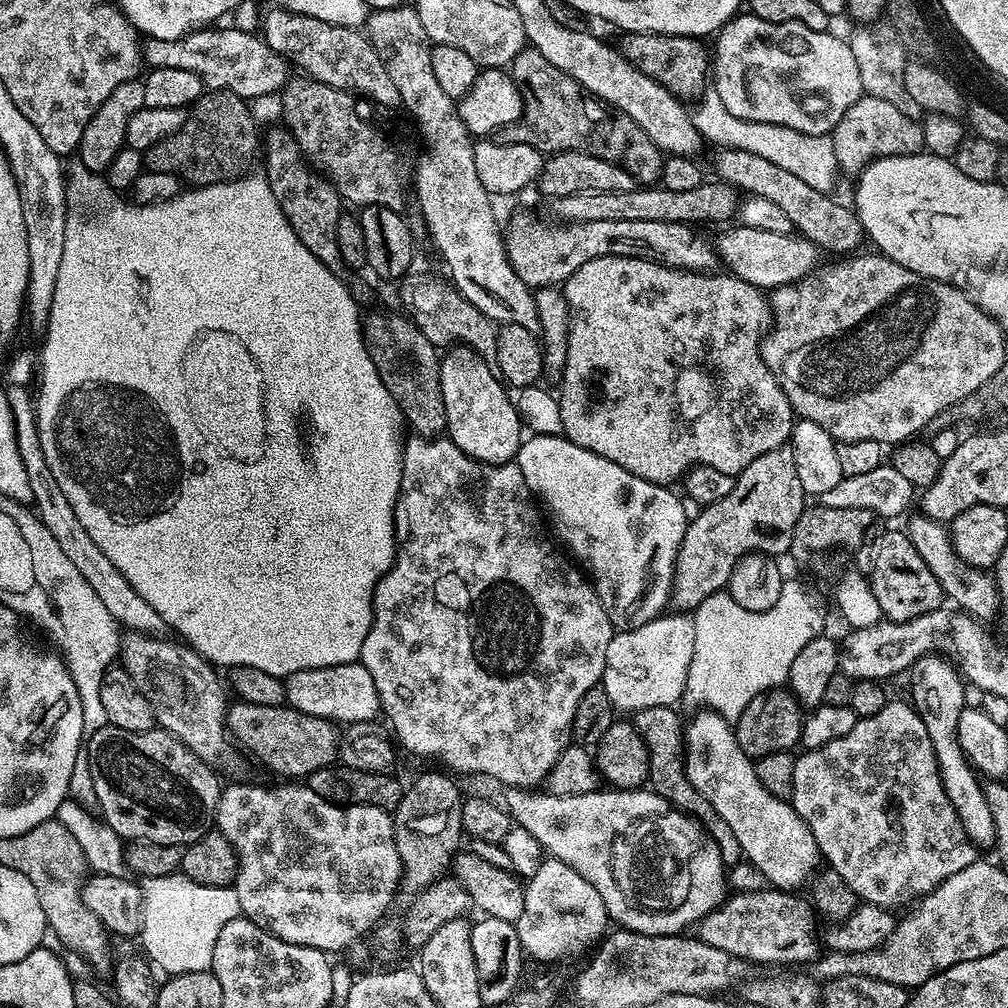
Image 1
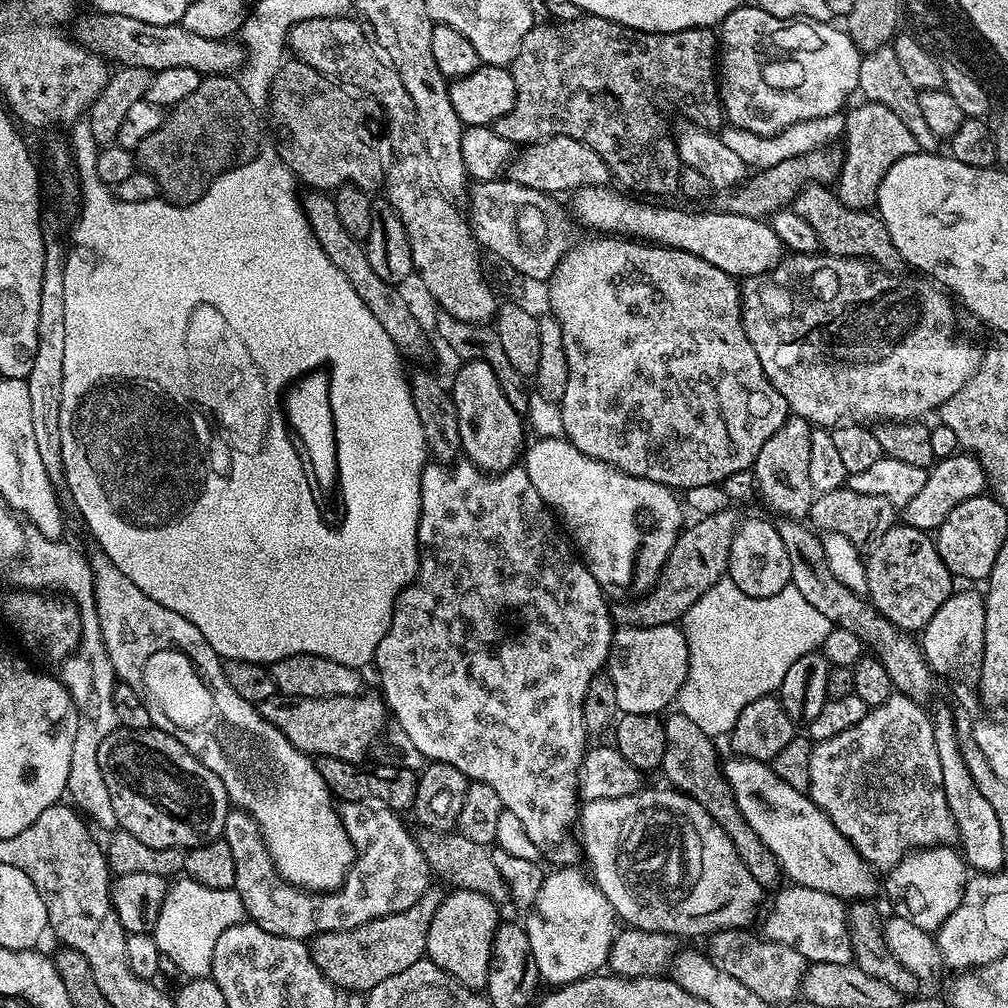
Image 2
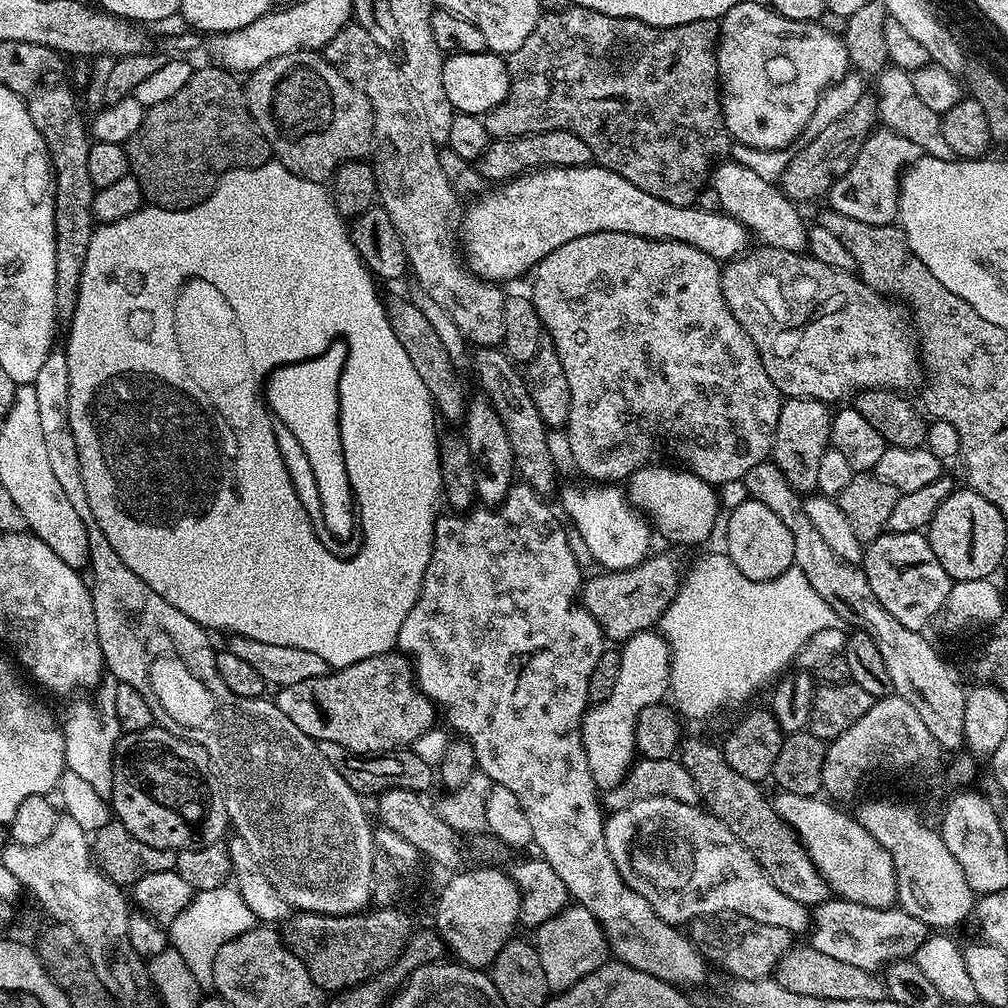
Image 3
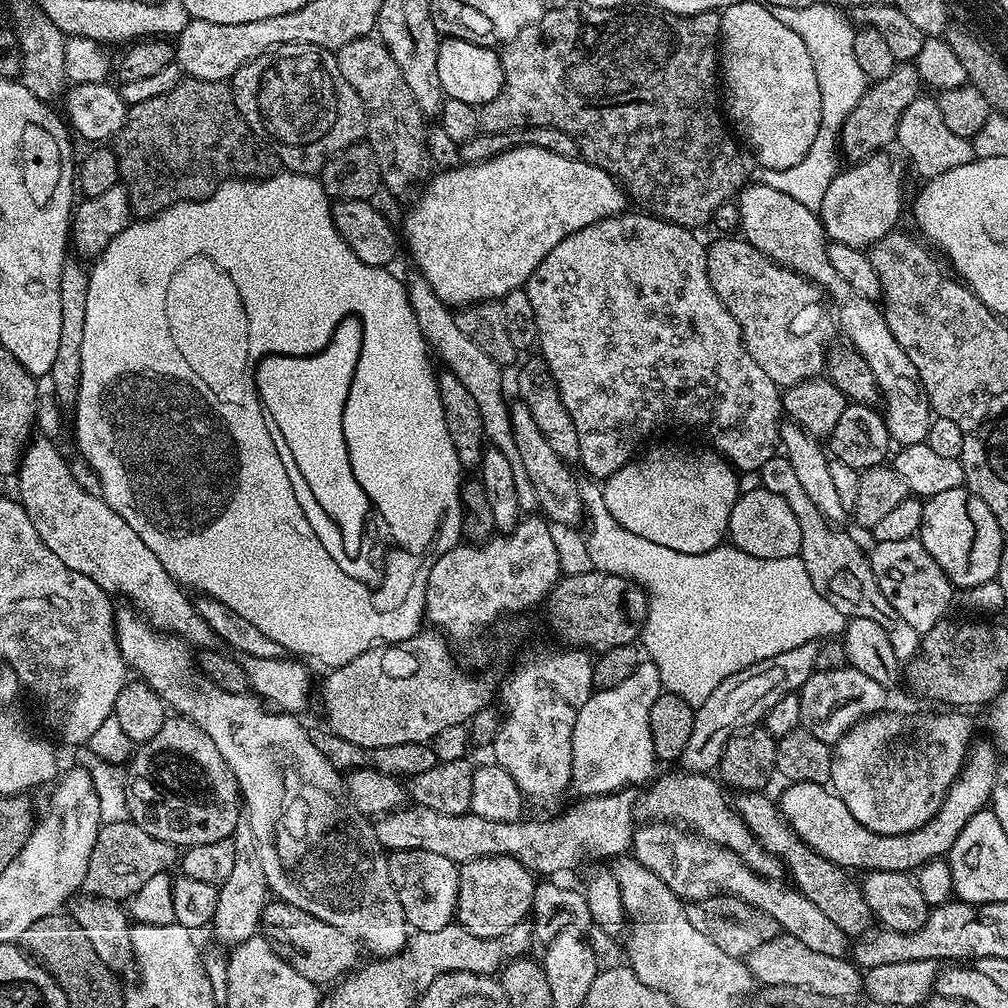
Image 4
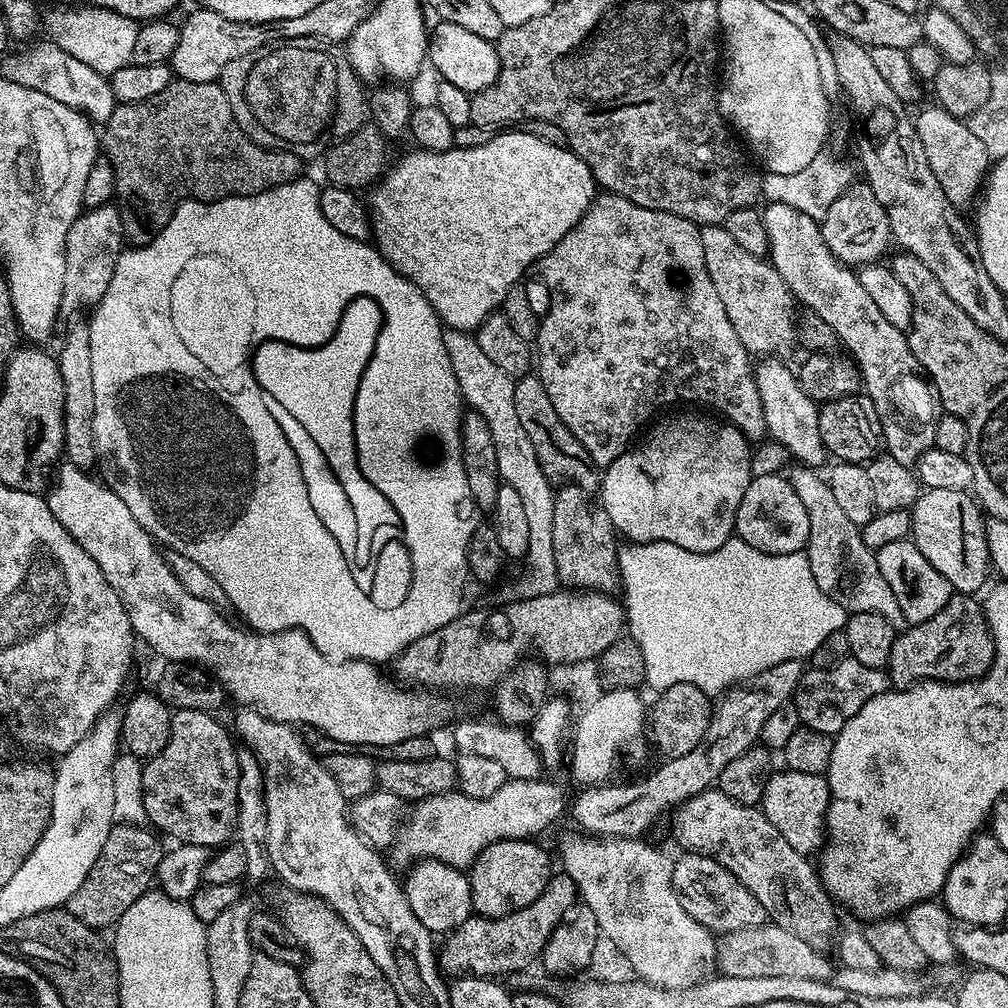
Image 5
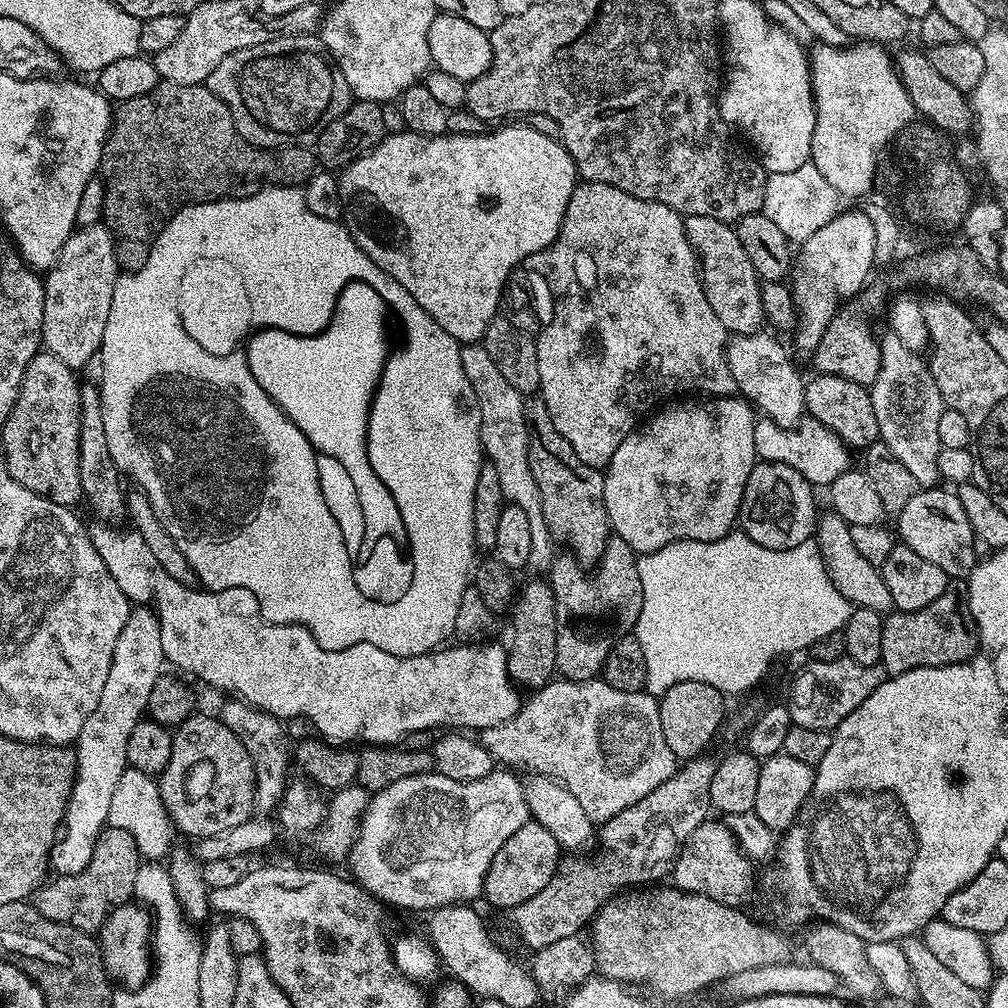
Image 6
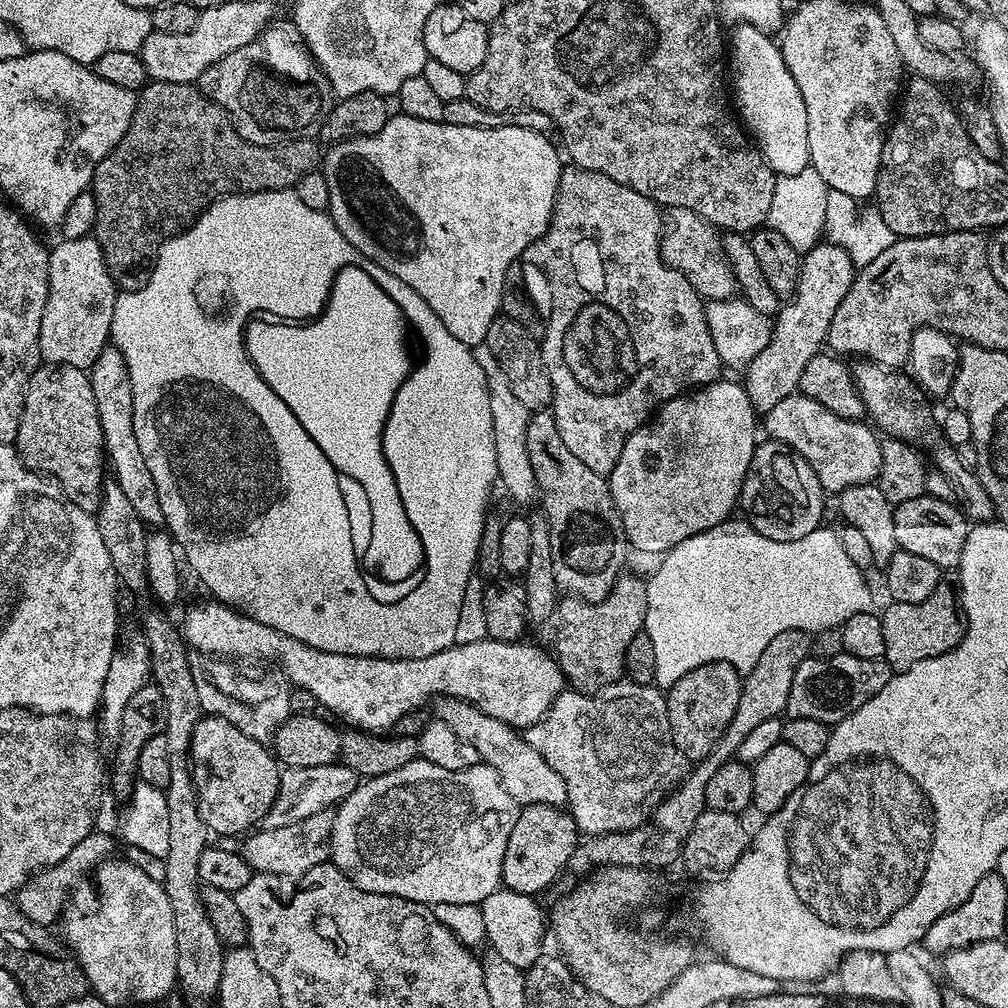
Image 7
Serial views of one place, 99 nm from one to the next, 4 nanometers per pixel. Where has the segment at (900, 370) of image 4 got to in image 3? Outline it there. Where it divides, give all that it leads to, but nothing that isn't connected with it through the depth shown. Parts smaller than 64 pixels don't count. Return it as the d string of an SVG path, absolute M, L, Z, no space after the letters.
M728 158L717 163L710 173L711 191L718 194L720 211L737 220L742 227L756 236L765 248L781 248L791 252L804 252L808 242L808 228L800 217L795 203L781 192L775 183L758 178L754 170L746 170L737 160Z

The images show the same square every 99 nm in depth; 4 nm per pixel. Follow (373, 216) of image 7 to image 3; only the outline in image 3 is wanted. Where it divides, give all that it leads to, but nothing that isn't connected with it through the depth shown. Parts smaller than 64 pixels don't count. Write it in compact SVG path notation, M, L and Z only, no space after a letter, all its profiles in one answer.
M599 166L583 168L538 168L525 172L507 181L503 186L496 186L492 193L473 199L472 205L462 212L462 255L469 268L483 280L505 282L516 280L520 275L531 273L546 254L558 250L574 238L582 238L595 232L625 232L638 234L651 240L677 240L686 242L714 258L717 262L735 260L749 247L750 233L734 218L725 212L711 212L699 206L687 208L662 202L646 190L638 190L634 182L626 182L622 174L614 174Z

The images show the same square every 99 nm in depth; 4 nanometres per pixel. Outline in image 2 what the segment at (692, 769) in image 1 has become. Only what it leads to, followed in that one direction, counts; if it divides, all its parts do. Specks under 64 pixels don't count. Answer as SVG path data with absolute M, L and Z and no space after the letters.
M725 759L724 781L730 786L742 818L762 838L770 854L780 864L781 873L792 884L834 894L845 902L868 900L876 892L877 873L857 854L854 846L830 822L807 791L790 786L765 761Z

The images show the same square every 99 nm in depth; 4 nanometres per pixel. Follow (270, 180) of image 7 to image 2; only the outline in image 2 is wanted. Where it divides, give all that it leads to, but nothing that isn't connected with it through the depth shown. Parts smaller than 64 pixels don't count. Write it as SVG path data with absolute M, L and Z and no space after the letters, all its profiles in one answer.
M205 75L198 90L167 109L162 126L142 138L134 150L139 167L154 178L163 199L193 204L222 174L255 158L262 137L258 111L246 98L236 78Z

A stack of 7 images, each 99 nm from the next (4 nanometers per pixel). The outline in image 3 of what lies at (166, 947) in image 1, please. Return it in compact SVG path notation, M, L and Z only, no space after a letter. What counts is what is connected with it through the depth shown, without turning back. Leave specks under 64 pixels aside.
M232 886L196 892L192 901L174 918L170 925L170 944L178 954L182 954L182 962L190 966L190 974L199 982L201 989L215 989L214 958L218 958L218 950L226 942L246 934L257 927L258 919L250 907Z

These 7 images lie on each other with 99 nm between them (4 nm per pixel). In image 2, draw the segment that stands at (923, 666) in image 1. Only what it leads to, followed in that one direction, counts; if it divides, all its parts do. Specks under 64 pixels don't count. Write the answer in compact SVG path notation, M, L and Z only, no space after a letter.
M944 708L931 709L934 726L934 746L938 750L938 762L942 765L942 786L946 790L946 802L950 806L950 814L954 814L958 848L963 860L973 873L1000 872L1005 867L1002 858L1002 829L998 827L998 817L990 807L990 802L982 798L978 786L974 786L974 778L970 778L970 769L966 767L966 758L962 758L962 750L956 733L956 716Z

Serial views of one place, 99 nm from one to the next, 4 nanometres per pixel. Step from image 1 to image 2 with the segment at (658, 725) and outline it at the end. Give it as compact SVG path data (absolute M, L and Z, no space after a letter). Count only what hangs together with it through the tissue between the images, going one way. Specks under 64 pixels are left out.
M679 710L673 711L673 716L663 717L666 736L666 754L662 765L662 773L669 785L677 792L685 792L690 798L694 798L707 812L726 830L730 842L734 842L734 850L738 850L738 858L746 862L746 870L754 874L754 882L758 882L765 890L776 890L781 887L782 873L780 864L770 854L768 847L750 830L746 818L738 810L736 800L732 797L732 791L728 783L724 781L721 757L716 757L716 748L713 737L707 736L703 730L686 714Z

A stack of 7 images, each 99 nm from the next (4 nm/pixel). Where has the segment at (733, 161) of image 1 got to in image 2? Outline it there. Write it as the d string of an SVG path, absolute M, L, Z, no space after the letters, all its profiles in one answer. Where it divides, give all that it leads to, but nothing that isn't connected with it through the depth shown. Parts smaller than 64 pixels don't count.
M811 184L797 194L790 205L792 211L814 226L814 234L818 234L821 249L830 256L855 256L863 258L883 271L899 273L902 261L898 250L890 242L890 234L875 211L859 212L840 201L831 187L823 184Z

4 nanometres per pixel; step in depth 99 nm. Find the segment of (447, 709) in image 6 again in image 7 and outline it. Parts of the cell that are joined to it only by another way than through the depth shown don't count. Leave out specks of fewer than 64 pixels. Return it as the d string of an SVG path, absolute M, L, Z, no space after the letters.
M211 603L196 604L184 616L182 636L189 649L213 658L227 658L229 661L273 660L274 663L280 664L285 678L289 680L287 681L289 685L296 684L292 686L299 691L309 692L319 707L329 708L338 719L345 720L350 727L360 732L384 734L395 729L392 727L407 712L422 707L431 696L464 700L478 710L490 714L490 718L498 718L511 728L523 730L542 719L566 688L564 671L560 669L560 663L555 655L551 651L543 652L542 649L535 648L532 644L524 644L525 642L487 638L466 645L453 644L452 647L438 654L430 654L426 658L414 658L413 660L391 660L385 656L347 656L306 646L258 622L253 616L233 608L231 604Z

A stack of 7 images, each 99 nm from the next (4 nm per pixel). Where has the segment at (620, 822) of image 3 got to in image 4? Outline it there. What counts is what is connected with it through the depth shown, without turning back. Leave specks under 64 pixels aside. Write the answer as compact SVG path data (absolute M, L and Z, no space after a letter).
M644 822L635 829L632 837L631 851L634 858L646 870L658 874L662 882L670 890L688 902L705 900L707 896L721 895L733 896L774 918L774 922L780 924L781 929L787 935L798 938L810 950L818 950L818 954L830 954L831 956L847 957L850 952L849 937L844 931L814 902L810 902L803 894L793 887L782 886L779 881L772 881L765 876L759 876L754 870L750 870L730 850L726 850L717 844L711 844L695 832L689 832L687 828L675 822Z

